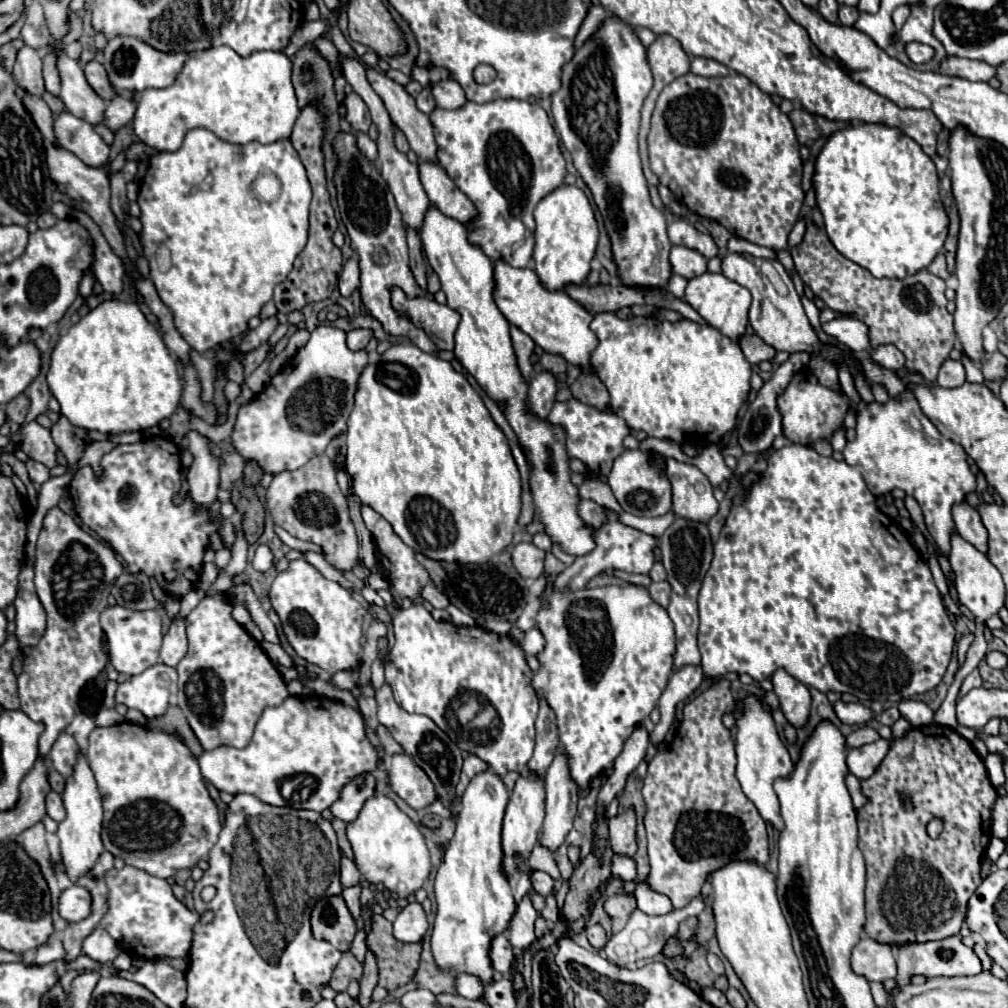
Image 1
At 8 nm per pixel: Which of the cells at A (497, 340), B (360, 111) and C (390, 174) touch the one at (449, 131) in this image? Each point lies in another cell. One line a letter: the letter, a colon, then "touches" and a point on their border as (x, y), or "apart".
A: touches (478, 245)
B: apart
C: apart

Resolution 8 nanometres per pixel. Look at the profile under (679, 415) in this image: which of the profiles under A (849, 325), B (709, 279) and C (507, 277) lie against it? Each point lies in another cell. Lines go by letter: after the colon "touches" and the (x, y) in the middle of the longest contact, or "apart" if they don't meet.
A: apart
B: touches (721, 333)
C: touches (596, 346)

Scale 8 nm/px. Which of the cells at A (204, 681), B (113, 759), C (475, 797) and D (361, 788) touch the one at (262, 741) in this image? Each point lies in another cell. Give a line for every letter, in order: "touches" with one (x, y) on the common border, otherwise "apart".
A: touches (252, 732)
B: touches (200, 769)
C: apart
D: touches (348, 783)

